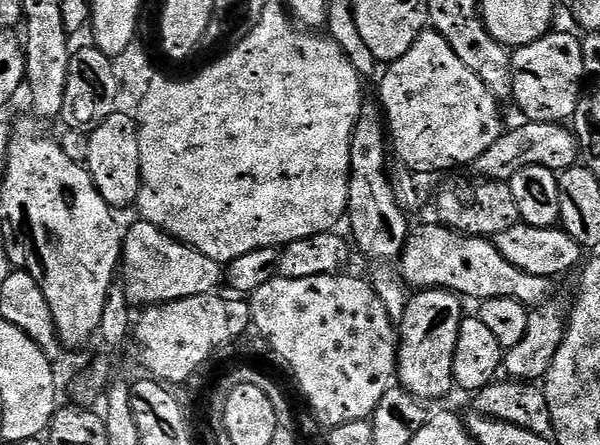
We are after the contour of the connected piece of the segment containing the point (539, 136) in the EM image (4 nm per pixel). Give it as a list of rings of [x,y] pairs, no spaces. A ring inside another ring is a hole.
[[[522,122],[516,128],[508,127],[502,136],[470,164],[470,171],[475,171],[480,181],[497,180],[509,182],[517,170],[525,170],[529,166],[545,166],[556,174],[567,168],[576,167],[580,163],[580,143],[574,131],[563,124],[537,124]]]

